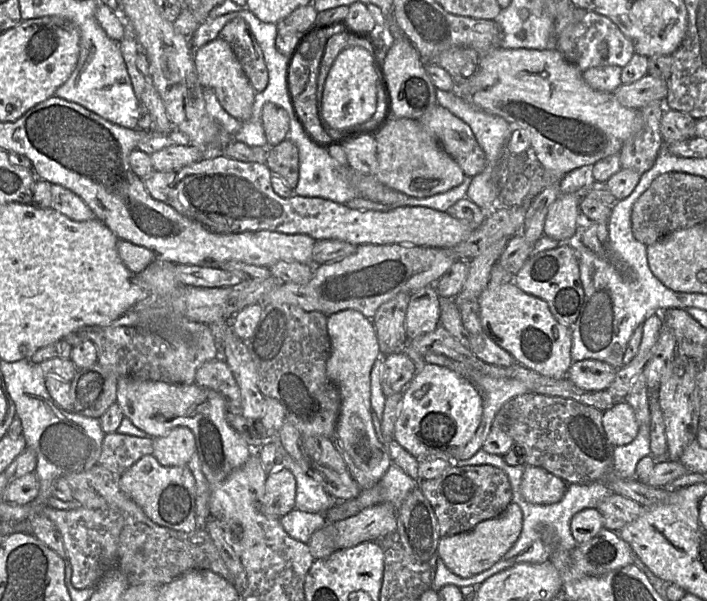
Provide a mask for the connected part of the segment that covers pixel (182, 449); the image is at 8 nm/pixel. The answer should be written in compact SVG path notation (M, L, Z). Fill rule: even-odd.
M185 426L175 427L153 441L152 454L163 466L185 466L196 451L195 436Z

